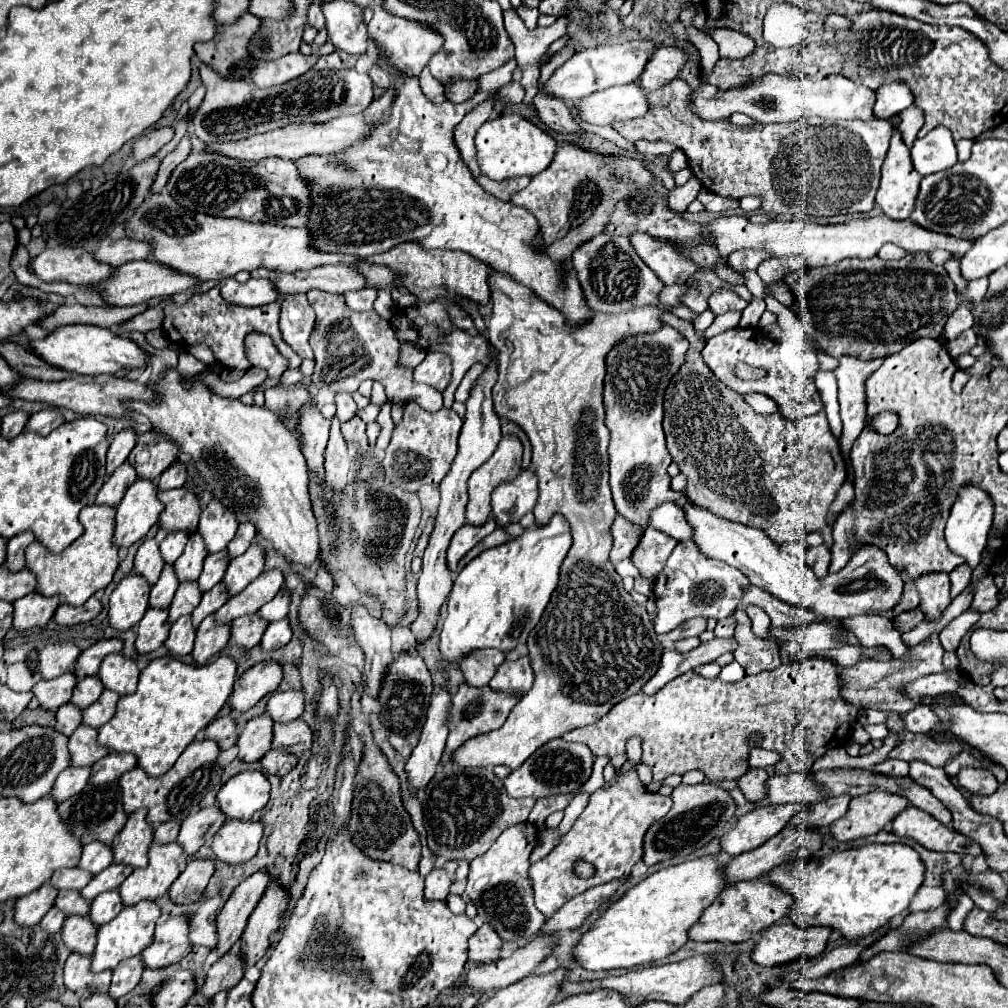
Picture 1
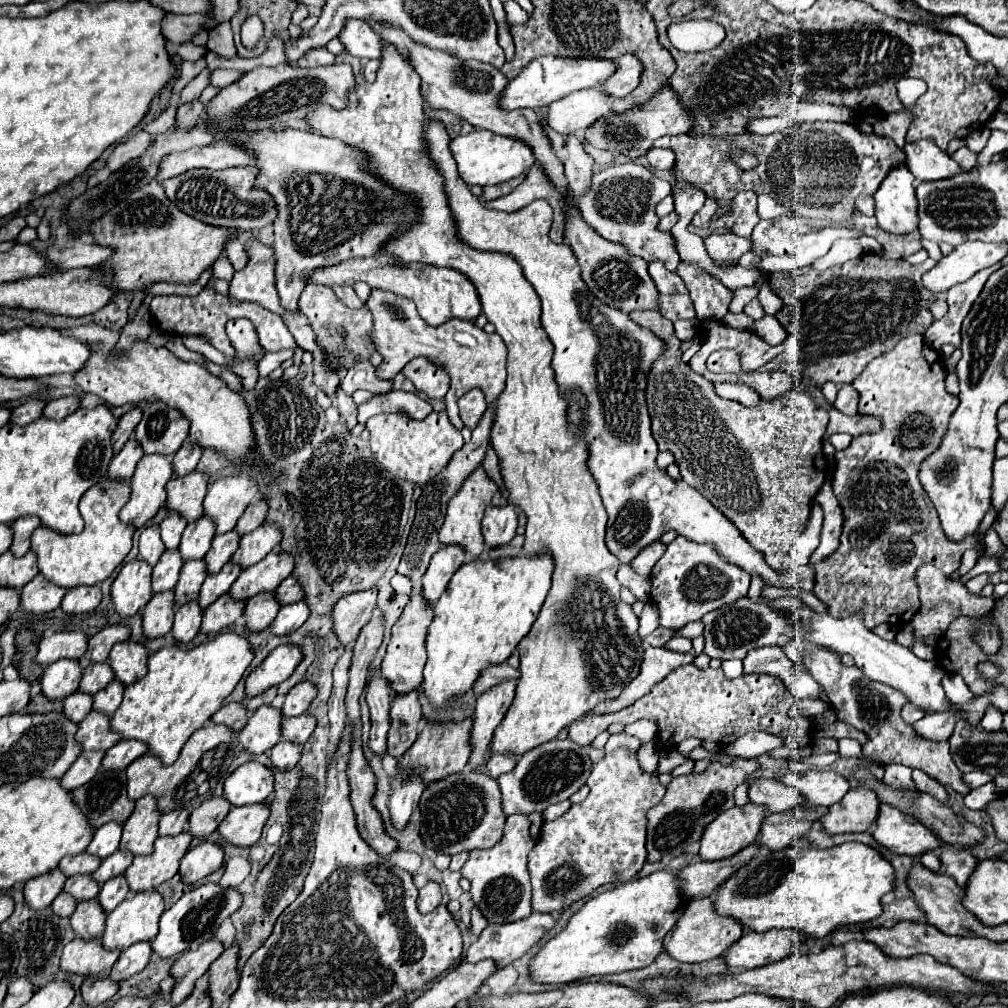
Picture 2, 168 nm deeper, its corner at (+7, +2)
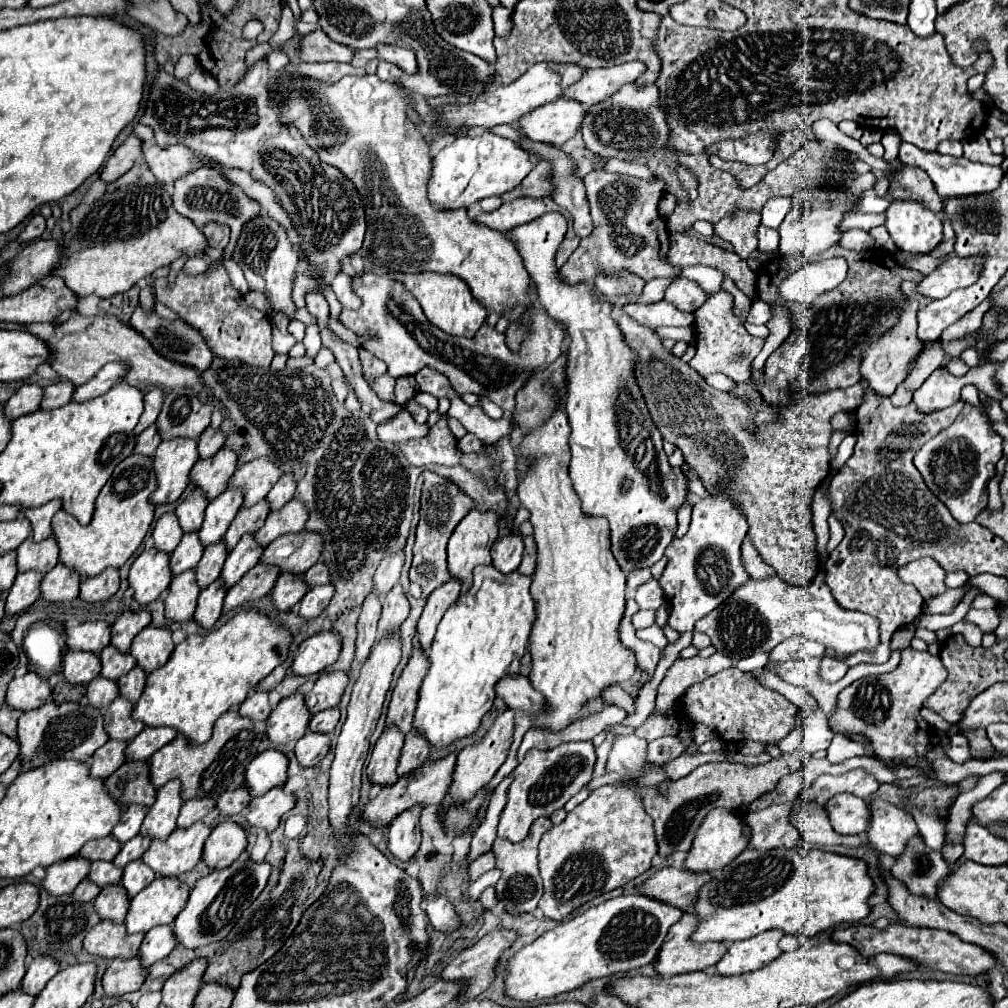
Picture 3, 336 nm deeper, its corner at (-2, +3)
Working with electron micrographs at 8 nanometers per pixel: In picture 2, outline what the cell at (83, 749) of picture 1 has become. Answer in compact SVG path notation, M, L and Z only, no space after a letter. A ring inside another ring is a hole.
M90 712L82 722L78 722L78 730L76 730L76 742L82 746L84 752L90 750L108 750L112 748L120 738L118 734L114 734L108 726L108 716L98 714L98 712Z

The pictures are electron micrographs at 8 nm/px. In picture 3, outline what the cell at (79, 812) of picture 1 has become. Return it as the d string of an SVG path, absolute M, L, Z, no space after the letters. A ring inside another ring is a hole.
M127 761L127 763L123 763L111 777L105 779L105 785L107 785L111 797L121 801L125 807L135 805L135 803L151 807L155 803L155 797L157 797L157 789L153 787L153 783L149 779L149 761Z

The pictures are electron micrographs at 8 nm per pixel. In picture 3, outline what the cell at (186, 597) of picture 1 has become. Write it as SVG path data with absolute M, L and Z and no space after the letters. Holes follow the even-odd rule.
M225 539L213 543L213 545L207 545L205 547L205 553L195 569L197 573L197 583L201 589L205 589L207 585L211 585L219 575L221 575L221 569L223 569L223 563L227 559L227 545L225 545Z

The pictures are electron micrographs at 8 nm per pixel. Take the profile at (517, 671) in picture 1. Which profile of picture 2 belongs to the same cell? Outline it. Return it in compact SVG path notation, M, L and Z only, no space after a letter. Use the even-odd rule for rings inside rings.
M506 680L498 682L490 690L482 692L476 702L476 712L474 712L474 726L472 726L472 754L470 754L470 764L474 768L484 764L484 756L488 752L488 744L492 740L494 728L502 722L506 710L510 708L514 694L516 694L516 684L518 680Z

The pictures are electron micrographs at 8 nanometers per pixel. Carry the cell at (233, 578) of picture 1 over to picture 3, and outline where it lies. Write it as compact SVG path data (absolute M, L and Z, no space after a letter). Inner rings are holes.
M291 499L287 501L287 505L283 505L281 509L277 511L271 511L265 525L257 531L257 541L259 545L269 545L273 539L277 539L279 535L283 533L295 533L295 531L301 531L305 527L309 519L309 511L307 507L297 501L297 499Z

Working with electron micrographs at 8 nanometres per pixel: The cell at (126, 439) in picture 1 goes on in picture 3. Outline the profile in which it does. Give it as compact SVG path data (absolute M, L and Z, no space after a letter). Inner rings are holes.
M157 387L149 389L149 391L145 393L145 411L143 411L143 415L141 415L141 419L139 419L137 427L135 427L135 433L137 433L137 435L139 435L141 431L145 431L151 423L155 423L159 411L161 411L161 405L163 405L163 391L157 389Z

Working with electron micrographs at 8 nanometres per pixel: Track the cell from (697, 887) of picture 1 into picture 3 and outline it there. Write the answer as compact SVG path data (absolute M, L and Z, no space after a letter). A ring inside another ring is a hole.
M623 893L597 907L587 909L569 921L545 931L533 943L519 949L505 969L505 995L515 1001L533 1003L553 999L559 993L577 989L585 981L625 973L653 963L659 947L673 923L683 917L681 909L671 909L661 901Z

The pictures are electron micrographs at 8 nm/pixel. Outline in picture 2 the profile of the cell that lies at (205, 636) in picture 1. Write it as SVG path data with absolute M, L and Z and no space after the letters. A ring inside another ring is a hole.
M224 594L204 610L200 632L206 636L218 634L222 628L234 624L236 618L240 618L242 610L244 610L244 602L236 602L230 598L230 594Z

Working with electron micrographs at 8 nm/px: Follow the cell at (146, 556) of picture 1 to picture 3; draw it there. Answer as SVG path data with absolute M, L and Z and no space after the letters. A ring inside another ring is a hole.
M165 513L157 523L155 523L155 529L153 529L153 539L155 539L155 547L165 551L165 553L171 553L179 541L183 537L183 529L177 521L177 515L175 513Z

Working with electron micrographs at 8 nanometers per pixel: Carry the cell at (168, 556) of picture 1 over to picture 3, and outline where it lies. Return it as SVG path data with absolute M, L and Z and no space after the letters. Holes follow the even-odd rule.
M193 489L189 493L189 497L179 503L179 507L177 507L175 513L177 513L179 523L181 523L181 529L185 533L199 531L201 521L205 517L205 507L207 505L209 505L209 499L207 499L207 495L201 489Z

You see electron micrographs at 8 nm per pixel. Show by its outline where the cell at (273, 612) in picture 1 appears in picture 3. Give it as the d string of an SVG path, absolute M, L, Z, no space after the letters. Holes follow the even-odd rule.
M319 561L303 575L303 579L309 583L309 587L325 585L325 583L329 583L329 569L327 569L327 565L323 561Z

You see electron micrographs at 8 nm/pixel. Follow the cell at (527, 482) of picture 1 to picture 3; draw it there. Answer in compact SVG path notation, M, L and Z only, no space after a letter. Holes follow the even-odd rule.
M509 533L505 537L499 537L495 541L495 545L491 547L493 567L503 575L509 575L509 573L517 571L517 567L521 563L521 555L523 555L521 535L511 535Z

